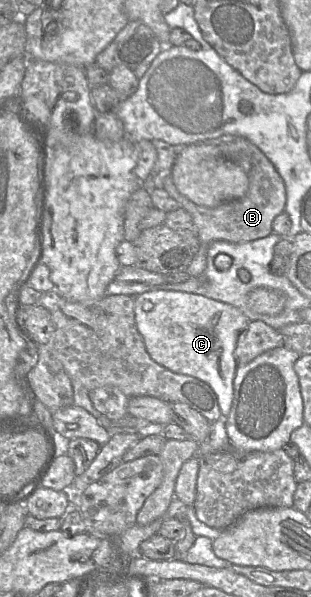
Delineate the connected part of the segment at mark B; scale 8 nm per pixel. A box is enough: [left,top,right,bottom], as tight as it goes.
[158,135,286,248]

